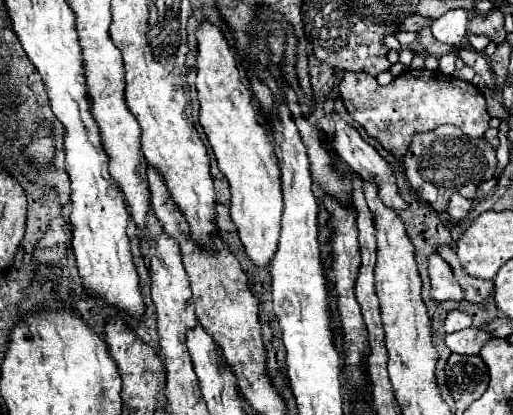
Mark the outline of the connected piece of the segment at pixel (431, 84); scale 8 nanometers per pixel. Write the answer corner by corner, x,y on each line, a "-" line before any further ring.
406,71
386,87
378,85
368,73
344,73
338,85
340,97
352,115
352,119
366,129
370,137
380,141
380,145
396,157
402,157
408,151
408,145
414,135
434,131
434,127
450,123
462,129
470,139
478,139
488,129
490,115
486,111
484,95
466,81
460,81
442,71

